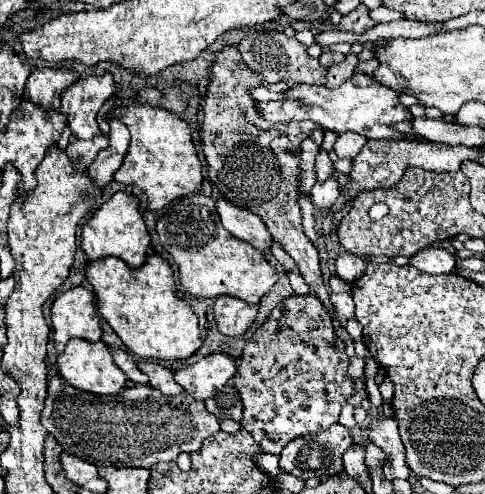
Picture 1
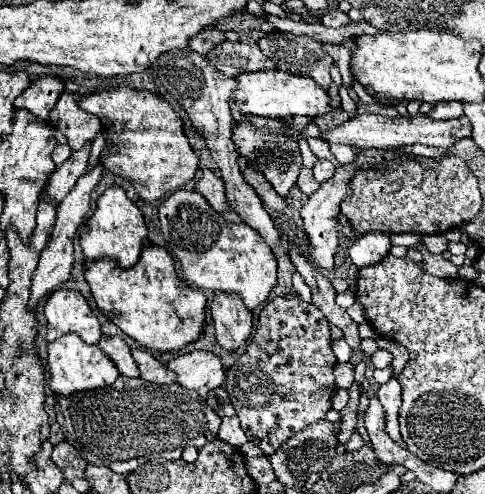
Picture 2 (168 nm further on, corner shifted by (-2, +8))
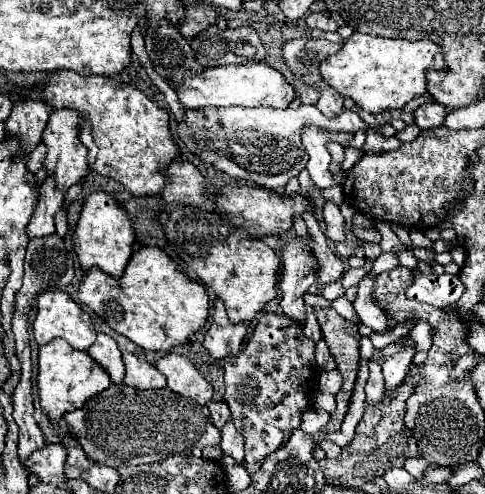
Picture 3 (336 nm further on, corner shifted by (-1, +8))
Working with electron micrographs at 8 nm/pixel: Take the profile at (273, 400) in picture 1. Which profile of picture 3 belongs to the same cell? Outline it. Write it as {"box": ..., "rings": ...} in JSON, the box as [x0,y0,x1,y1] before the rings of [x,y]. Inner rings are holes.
{"box":[225,312,317,474],"rings":[[[263,312],[243,352],[225,360],[225,402],[235,428],[245,436],[249,474],[257,472],[263,458],[275,452],[301,426],[303,414],[313,402],[311,386],[317,375],[315,342],[305,336],[297,320],[283,316],[283,312]]]}

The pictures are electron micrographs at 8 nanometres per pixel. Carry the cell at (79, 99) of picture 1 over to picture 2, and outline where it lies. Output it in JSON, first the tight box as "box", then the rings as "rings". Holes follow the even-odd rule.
{"box":[50,92,102,152],"rings":[[[64,92],[64,94],[60,96],[60,100],[56,102],[54,110],[50,112],[50,122],[52,122],[54,128],[60,128],[60,132],[68,138],[68,146],[70,146],[72,152],[76,152],[76,150],[80,150],[84,144],[92,142],[92,140],[96,138],[96,134],[102,130],[100,120],[98,120],[96,116],[80,110],[78,104],[74,102],[74,94],[68,94],[68,92]]]}

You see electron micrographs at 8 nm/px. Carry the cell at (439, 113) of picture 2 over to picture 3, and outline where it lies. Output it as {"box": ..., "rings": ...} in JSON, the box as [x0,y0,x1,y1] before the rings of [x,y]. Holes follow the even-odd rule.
{"box":[415,102,447,130],"rings":[[[425,102],[415,110],[415,124],[421,130],[431,130],[443,124],[447,116],[447,108],[441,106],[439,102]]]}

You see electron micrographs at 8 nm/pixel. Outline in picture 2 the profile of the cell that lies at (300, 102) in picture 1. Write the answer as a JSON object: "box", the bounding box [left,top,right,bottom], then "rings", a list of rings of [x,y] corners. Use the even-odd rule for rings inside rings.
{"box":[232,68,340,118],"rings":[[[278,68],[264,72],[242,72],[236,78],[236,82],[238,86],[234,90],[232,108],[236,108],[240,114],[252,114],[264,118],[292,118],[292,116],[318,116],[340,110],[330,106],[328,92],[318,88],[314,80],[304,76],[292,76]]]}

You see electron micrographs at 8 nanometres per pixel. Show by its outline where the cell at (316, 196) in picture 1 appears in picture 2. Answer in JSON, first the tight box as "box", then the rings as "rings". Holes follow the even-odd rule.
{"box":[312,158,334,182],"rings":[[[318,158],[314,168],[312,168],[312,172],[314,172],[314,180],[316,182],[326,182],[328,178],[334,176],[334,164],[330,160],[320,160]]]}

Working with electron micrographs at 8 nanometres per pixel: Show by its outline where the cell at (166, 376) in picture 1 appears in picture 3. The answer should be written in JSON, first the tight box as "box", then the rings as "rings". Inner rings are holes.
{"box":[123,352,165,390],"rings":[[[123,352],[123,362],[125,362],[125,384],[139,388],[139,390],[155,390],[155,388],[165,388],[165,376],[149,362],[137,358],[131,352]]]}

